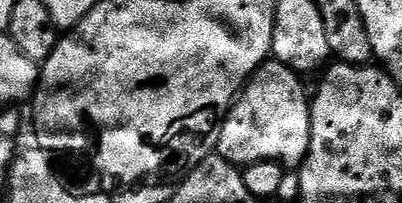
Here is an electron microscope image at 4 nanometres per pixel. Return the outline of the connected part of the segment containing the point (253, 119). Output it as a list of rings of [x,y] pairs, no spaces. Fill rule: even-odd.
[[[268,60],[247,79],[247,85],[239,91],[235,103],[223,119],[222,126],[217,133],[219,144],[218,157],[232,162],[237,167],[248,166],[250,162],[273,160],[282,162],[284,167],[295,168],[302,163],[303,157],[309,148],[309,132],[311,131],[311,103],[309,94],[303,91],[300,75],[289,69],[284,62]]]

